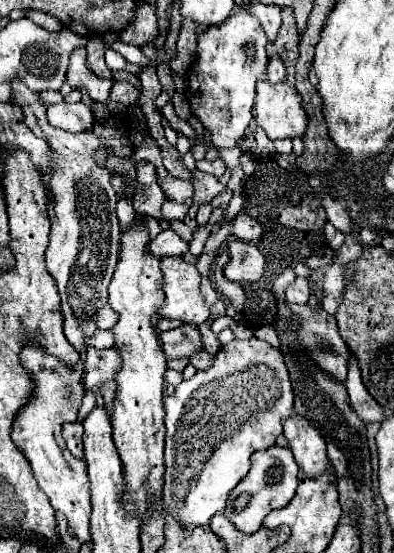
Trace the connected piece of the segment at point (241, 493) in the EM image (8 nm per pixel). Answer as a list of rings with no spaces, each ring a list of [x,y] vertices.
[[[272,445],[266,451],[256,451],[252,455],[252,467],[248,475],[234,487],[234,491],[228,495],[226,511],[224,515],[244,533],[256,533],[262,527],[264,517],[274,511],[282,509],[290,503],[298,487],[298,465],[294,461],[294,455],[288,447]]]

